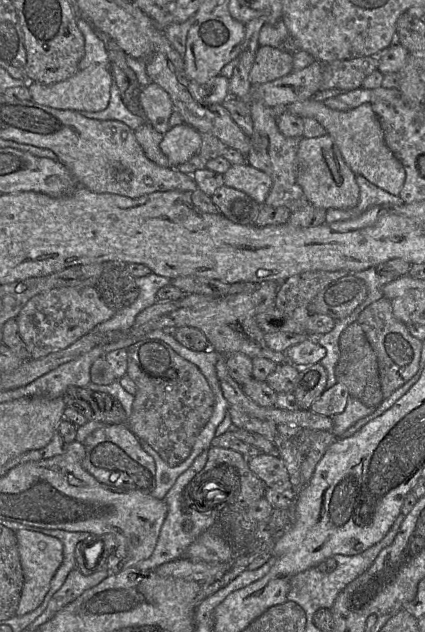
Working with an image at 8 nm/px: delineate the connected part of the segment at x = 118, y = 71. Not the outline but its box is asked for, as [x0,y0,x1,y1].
[95,30,144,118]

